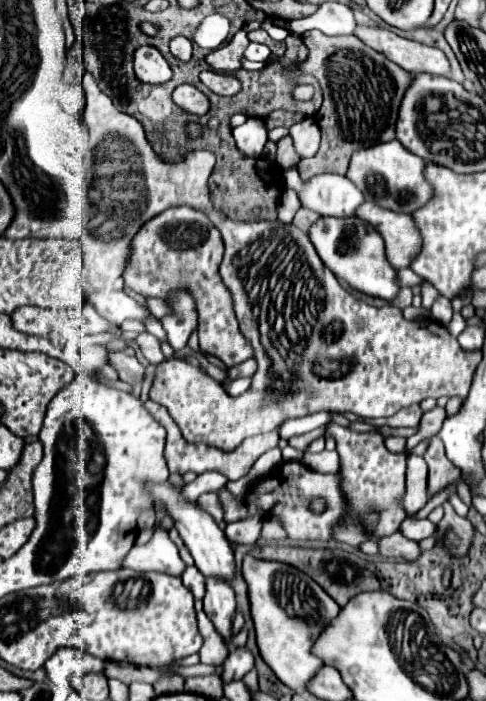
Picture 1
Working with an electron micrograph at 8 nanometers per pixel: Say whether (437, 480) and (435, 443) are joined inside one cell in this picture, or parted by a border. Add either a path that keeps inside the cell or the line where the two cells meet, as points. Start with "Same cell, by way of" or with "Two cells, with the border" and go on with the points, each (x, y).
Same cell, by way of (442, 462)

